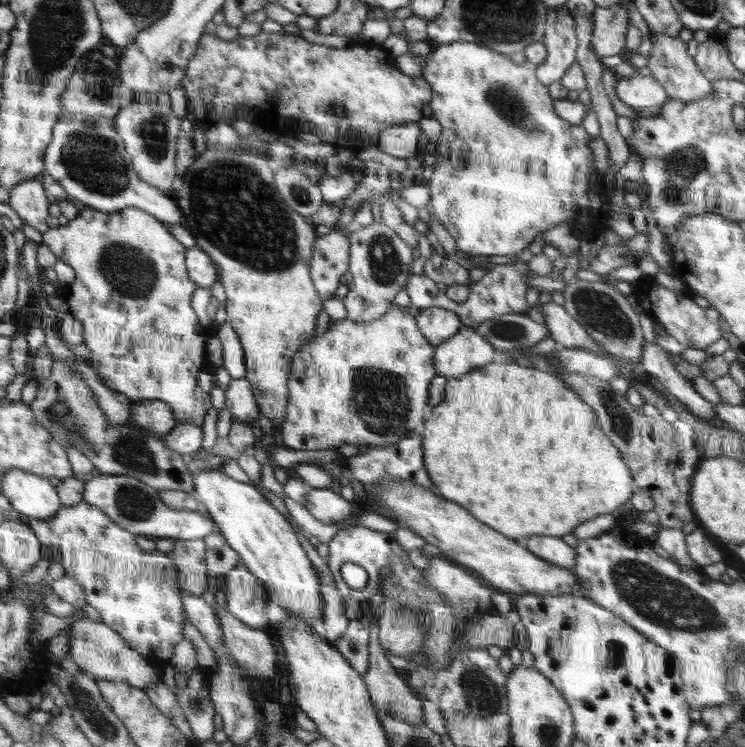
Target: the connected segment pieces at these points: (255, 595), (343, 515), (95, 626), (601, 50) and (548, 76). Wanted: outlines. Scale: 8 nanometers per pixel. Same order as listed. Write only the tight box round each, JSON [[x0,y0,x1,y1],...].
[[223,564,268,628],[305,488,352,524],[67,617,163,689],[591,2,629,58],[536,7,577,86]]

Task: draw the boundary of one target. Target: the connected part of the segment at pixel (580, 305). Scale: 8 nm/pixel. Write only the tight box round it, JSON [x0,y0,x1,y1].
[562,257,645,365]

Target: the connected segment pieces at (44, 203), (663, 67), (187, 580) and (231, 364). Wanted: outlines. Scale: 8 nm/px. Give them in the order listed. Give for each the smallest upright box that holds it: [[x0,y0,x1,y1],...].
[[9,177,49,233],[645,31,713,102],[168,539,209,595],[214,321,246,380]]

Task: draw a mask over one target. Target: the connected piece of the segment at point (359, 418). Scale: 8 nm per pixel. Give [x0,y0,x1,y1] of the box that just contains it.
[281,303,436,450]

